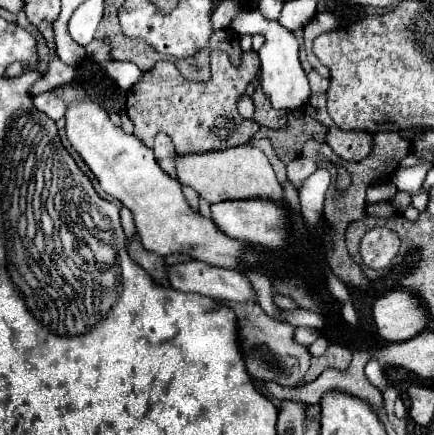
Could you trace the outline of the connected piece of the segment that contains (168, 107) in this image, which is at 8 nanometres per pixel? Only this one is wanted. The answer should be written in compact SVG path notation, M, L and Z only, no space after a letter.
M255 51L243 53L241 65L233 67L227 53L211 53L211 79L203 83L187 81L169 61L157 61L143 77L127 91L127 115L133 123L133 135L151 147L155 133L163 131L173 139L179 155L203 153L209 149L227 149L245 145L259 129L253 119L243 119L235 101L243 95L247 83L259 69L259 55Z

